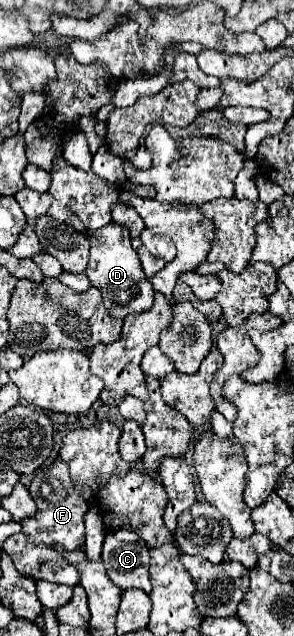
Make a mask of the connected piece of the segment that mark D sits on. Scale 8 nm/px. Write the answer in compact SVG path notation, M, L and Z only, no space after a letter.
M108 223L90 237L90 247L92 249L86 275L90 283L102 291L102 301L108 309L108 315L114 319L124 319L128 315L148 311L154 301L154 289L140 269L140 259L130 245L128 229L116 223Z

